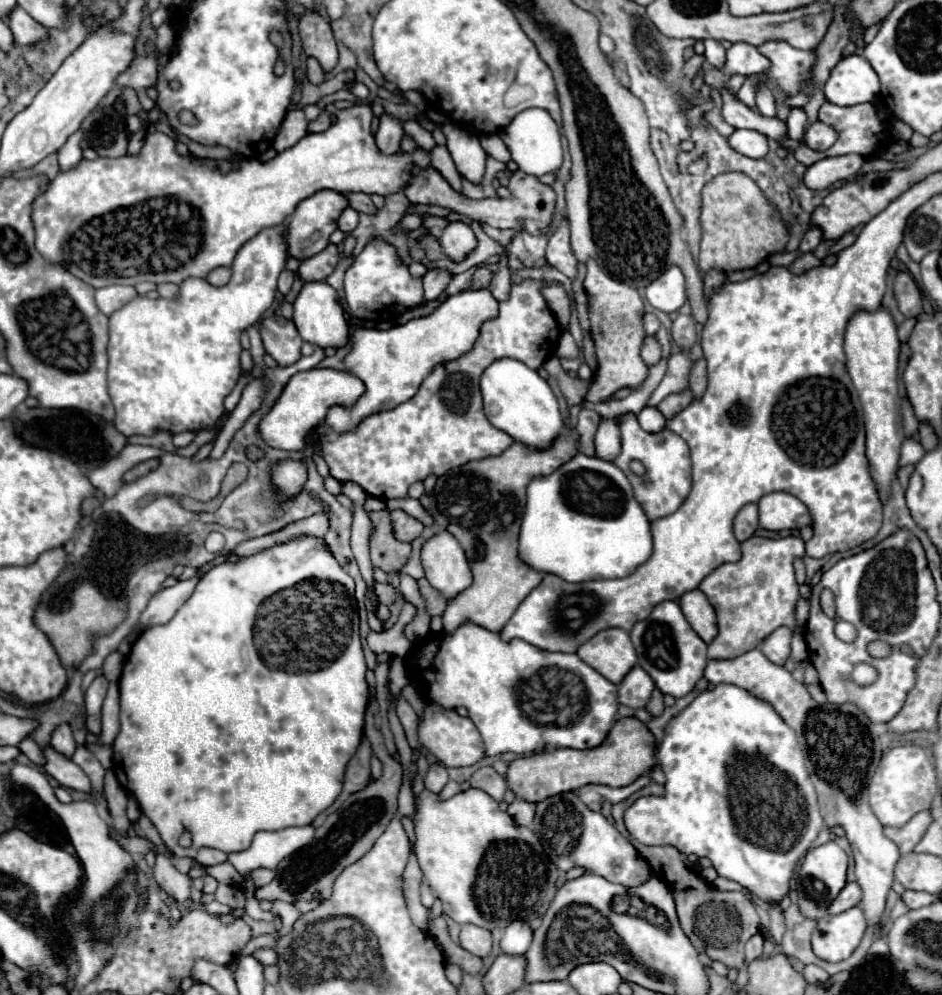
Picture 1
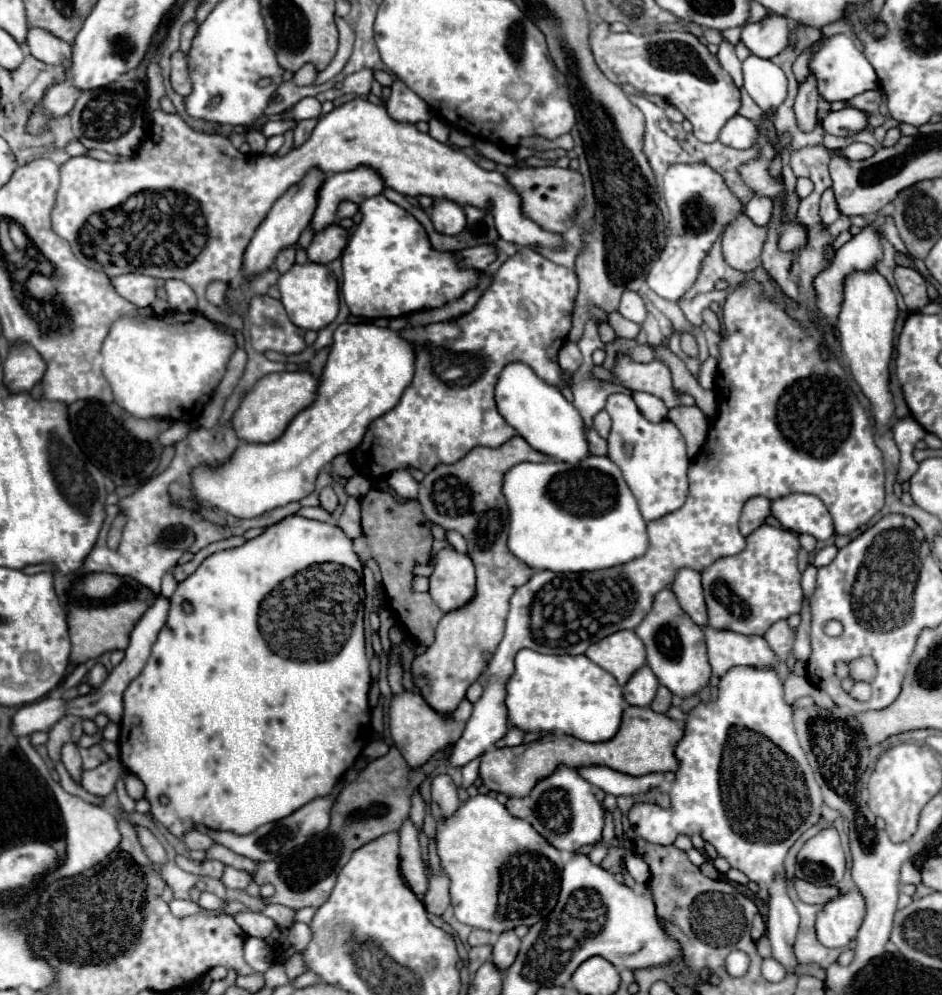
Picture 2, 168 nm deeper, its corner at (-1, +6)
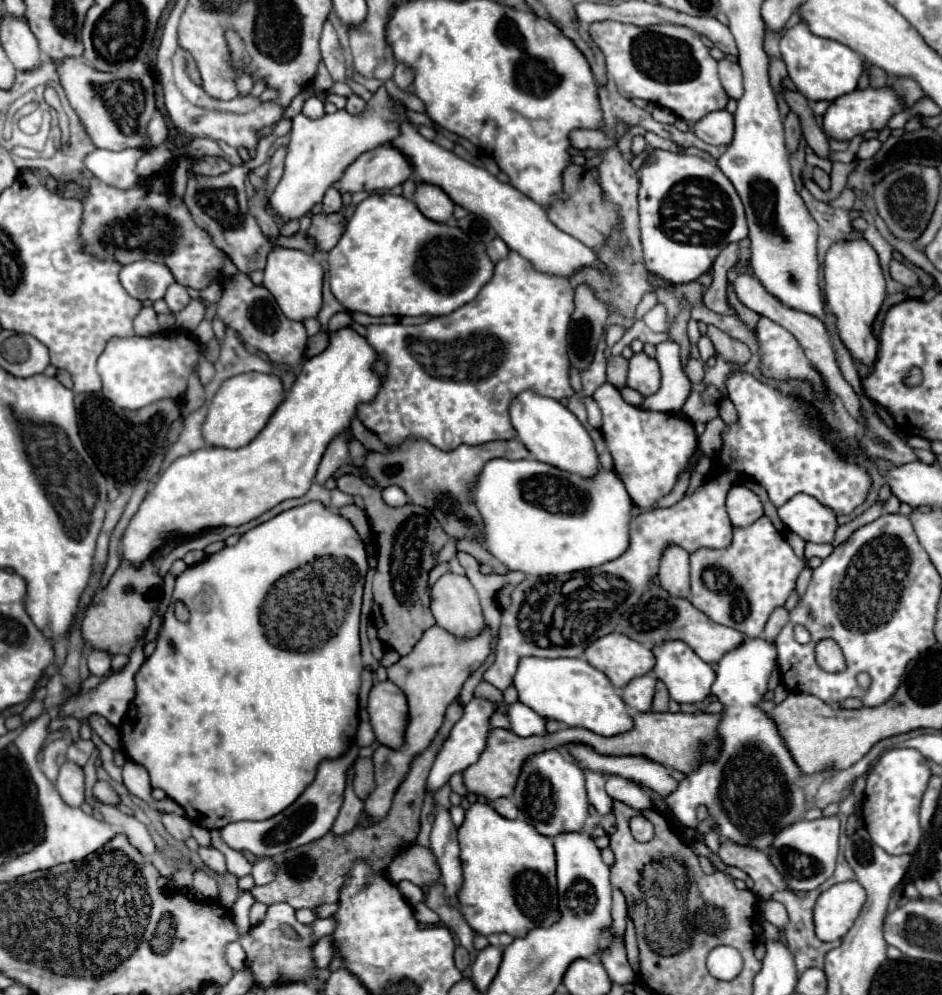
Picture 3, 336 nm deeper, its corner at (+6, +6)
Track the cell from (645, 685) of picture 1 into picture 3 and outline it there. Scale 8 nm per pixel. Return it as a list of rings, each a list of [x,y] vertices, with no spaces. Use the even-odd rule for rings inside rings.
[[[642,675],[632,679],[622,691],[620,697],[624,699],[624,703],[628,707],[632,707],[634,711],[646,713],[652,709],[652,699],[654,699],[654,685],[656,679],[652,675]]]

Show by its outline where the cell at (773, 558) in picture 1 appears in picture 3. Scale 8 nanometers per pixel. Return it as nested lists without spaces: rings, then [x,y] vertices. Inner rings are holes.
[[[762,515],[748,527],[734,527],[732,543],[724,549],[698,549],[690,555],[688,601],[712,621],[732,627],[746,637],[760,637],[772,609],[782,607],[796,587],[806,559],[794,555],[786,539]]]

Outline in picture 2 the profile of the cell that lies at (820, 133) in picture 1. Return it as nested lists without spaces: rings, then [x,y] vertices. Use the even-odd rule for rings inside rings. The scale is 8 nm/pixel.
[[[847,107],[841,111],[829,111],[821,119],[821,127],[829,135],[855,135],[857,131],[865,129],[867,125],[869,123],[867,123],[865,115],[853,107]]]

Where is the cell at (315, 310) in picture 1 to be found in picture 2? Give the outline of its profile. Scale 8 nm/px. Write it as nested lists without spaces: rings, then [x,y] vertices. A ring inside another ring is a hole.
[[[307,263],[307,265],[293,265],[287,273],[279,277],[279,291],[281,291],[281,303],[285,305],[287,315],[291,321],[301,329],[321,331],[329,323],[335,321],[339,313],[339,287],[337,279],[331,269],[319,263]]]

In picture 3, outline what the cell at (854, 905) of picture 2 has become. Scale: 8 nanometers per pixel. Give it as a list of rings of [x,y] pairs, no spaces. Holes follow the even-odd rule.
[[[858,881],[836,883],[822,891],[814,907],[816,935],[822,941],[842,939],[854,925],[864,905],[864,897],[864,887]]]

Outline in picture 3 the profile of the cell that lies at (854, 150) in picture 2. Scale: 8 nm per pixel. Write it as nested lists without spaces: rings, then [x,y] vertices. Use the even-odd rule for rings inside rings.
[[[880,139],[864,141],[864,143],[860,145],[860,149],[858,149],[858,159],[870,159],[870,157],[874,157],[874,155],[880,151],[880,147],[882,147]]]

